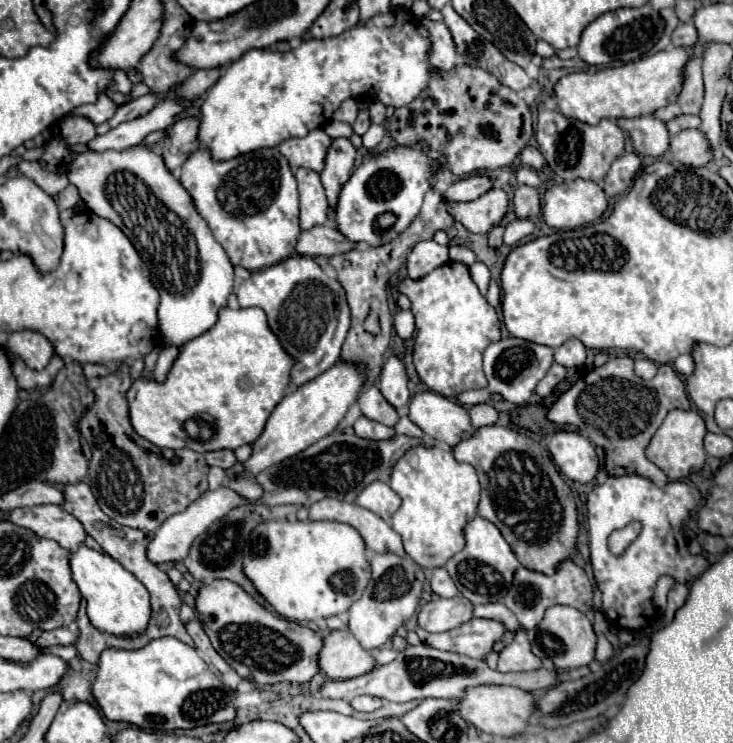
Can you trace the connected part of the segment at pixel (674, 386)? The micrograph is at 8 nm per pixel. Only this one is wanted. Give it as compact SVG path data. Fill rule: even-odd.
M620 356L594 368L572 384L572 388L550 406L548 420L560 426L576 426L582 436L594 446L600 446L606 452L606 472L610 476L638 474L652 480L656 486L664 486L668 482L666 474L644 456L644 448L666 414L674 408L690 410L690 402L686 398L684 382L672 366L664 364L652 380L642 380L634 374L634 360L630 356Z

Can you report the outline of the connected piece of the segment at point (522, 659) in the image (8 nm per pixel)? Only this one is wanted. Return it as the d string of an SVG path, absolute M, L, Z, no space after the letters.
M524 630L516 632L514 642L510 646L506 646L498 658L500 672L526 672L526 670L538 670L540 666L542 666L542 662L538 656L532 654L530 642L528 642Z

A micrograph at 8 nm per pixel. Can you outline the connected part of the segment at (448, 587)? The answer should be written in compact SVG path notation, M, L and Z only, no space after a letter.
M436 568L432 572L432 576L430 576L430 588L440 598L454 598L458 594L458 590L456 590L452 578L448 576L446 568Z

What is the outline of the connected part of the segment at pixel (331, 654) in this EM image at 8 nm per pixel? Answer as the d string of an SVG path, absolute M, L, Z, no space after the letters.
M330 630L320 634L324 648L320 650L320 670L330 680L348 680L368 674L376 668L374 658L358 644L348 630Z

